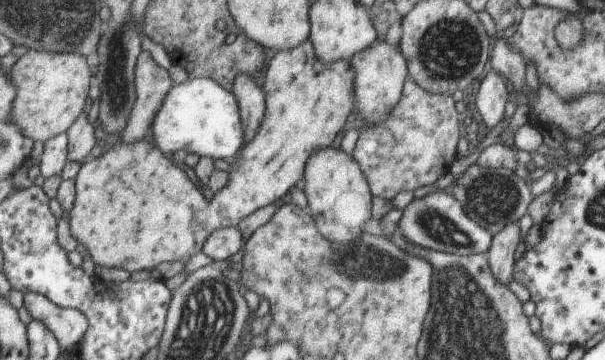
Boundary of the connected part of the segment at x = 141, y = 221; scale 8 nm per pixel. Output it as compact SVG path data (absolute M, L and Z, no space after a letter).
M311 39L296 49L278 52L269 63L264 88L267 93L266 119L258 137L231 162L230 185L208 199L196 183L190 183L188 171L178 167L153 142L142 140L120 143L101 156L86 162L77 175L77 200L71 211L71 233L79 245L90 249L100 267L142 271L156 269L168 261L190 259L205 251L210 235L224 227L238 226L258 209L286 197L300 181L306 180L307 166L318 149L334 143L354 107L354 67L350 60L326 63L318 57Z

